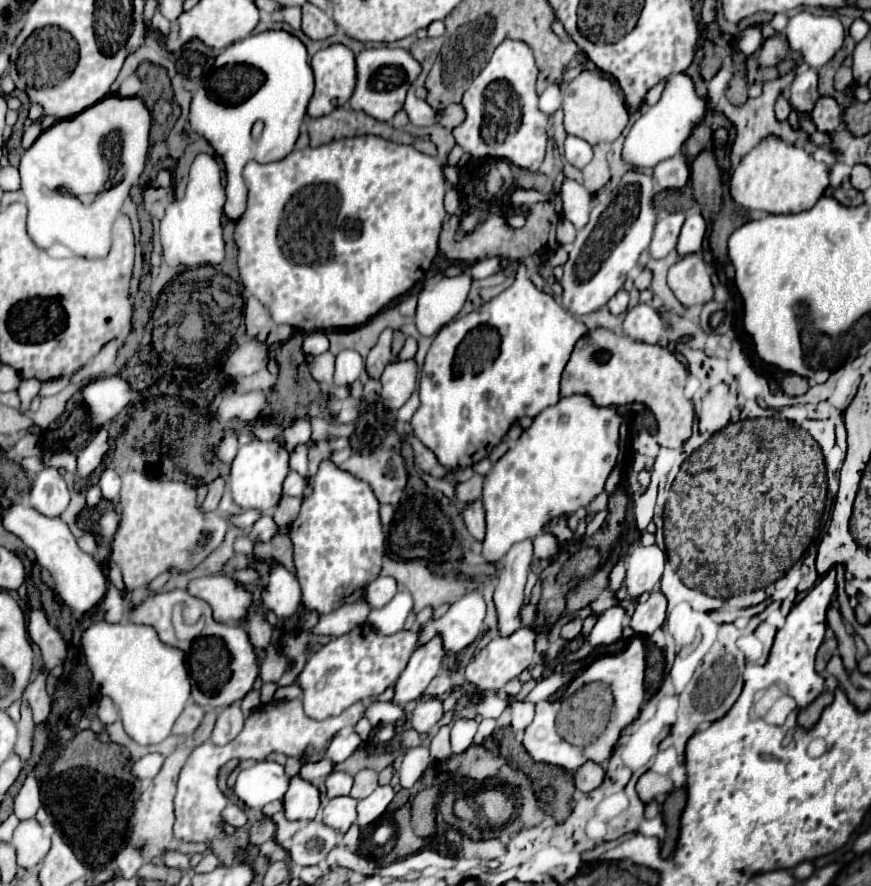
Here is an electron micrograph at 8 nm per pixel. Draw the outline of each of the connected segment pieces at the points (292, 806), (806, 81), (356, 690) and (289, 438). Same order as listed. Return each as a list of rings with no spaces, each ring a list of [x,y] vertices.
[[[293,776],[283,802],[285,816],[289,820],[313,820],[321,808],[319,788],[315,788],[311,782],[305,782],[299,776]]]
[[[803,68],[797,72],[791,90],[789,90],[789,102],[791,108],[797,114],[811,114],[815,104],[819,100],[817,92],[817,72],[811,68]]]
[[[361,624],[347,634],[333,638],[307,658],[305,668],[297,676],[297,684],[303,690],[305,714],[313,720],[327,720],[329,716],[339,716],[345,708],[359,700],[369,696],[377,698],[387,686],[397,682],[417,646],[417,640],[417,628],[399,630],[393,636],[385,636],[371,624]]]
[[[301,418],[293,422],[289,428],[285,428],[285,448],[287,450],[293,450],[301,442],[307,444],[309,440],[311,440],[311,422],[307,418]]]

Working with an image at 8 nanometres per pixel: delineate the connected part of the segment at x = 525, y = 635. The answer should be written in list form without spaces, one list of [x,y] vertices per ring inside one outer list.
[[[521,628],[519,632],[511,634],[509,638],[493,638],[485,648],[481,648],[473,662],[465,668],[467,680],[481,690],[499,690],[503,688],[509,680],[517,678],[523,670],[533,666],[533,654],[535,654],[535,634],[529,628]]]

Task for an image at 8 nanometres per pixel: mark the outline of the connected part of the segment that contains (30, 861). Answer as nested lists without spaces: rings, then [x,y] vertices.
[[[23,820],[15,828],[13,846],[17,850],[17,864],[21,868],[35,868],[51,850],[51,840],[43,834],[37,820]]]

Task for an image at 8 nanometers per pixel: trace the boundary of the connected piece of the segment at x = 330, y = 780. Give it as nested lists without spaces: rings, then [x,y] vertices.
[[[333,772],[327,776],[325,786],[327,786],[327,798],[347,796],[351,792],[351,786],[353,786],[353,776],[349,776],[345,772]]]

